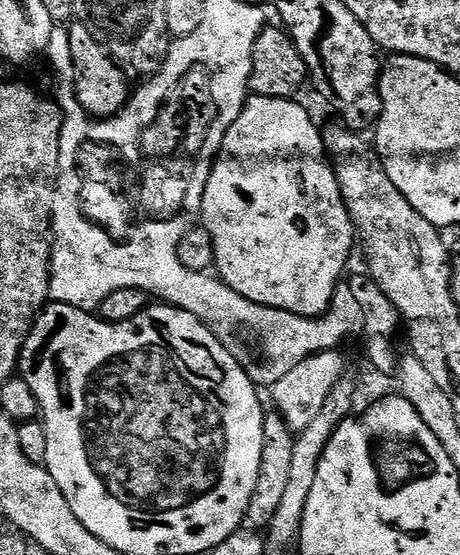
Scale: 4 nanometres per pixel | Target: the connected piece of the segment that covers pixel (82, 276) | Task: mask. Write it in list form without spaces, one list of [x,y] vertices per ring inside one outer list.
[[[67,34],[53,39],[46,49],[47,56],[60,79],[60,89],[54,96],[64,111],[62,141],[76,140],[61,151],[60,175],[56,178],[56,201],[52,211],[52,281],[48,283],[48,290],[57,305],[69,304],[75,308],[96,310],[107,296],[124,292],[127,288],[137,288],[140,292],[149,292],[156,296],[152,298],[159,298],[165,304],[194,314],[217,333],[236,332],[241,328],[260,343],[260,352],[264,355],[261,364],[249,363],[246,368],[252,383],[257,386],[275,384],[311,355],[339,349],[340,343],[355,328],[357,331],[360,311],[347,282],[341,282],[336,288],[324,315],[299,316],[250,302],[250,298],[242,298],[242,294],[208,272],[186,270],[178,258],[178,242],[182,242],[185,234],[194,227],[194,220],[184,214],[177,214],[174,222],[157,233],[132,236],[124,218],[124,206],[128,204],[126,156],[116,156],[116,146],[126,148],[132,156],[132,148],[128,148],[128,144],[120,144],[118,138],[124,117],[117,114],[94,122],[93,117],[76,101],[78,73],[70,54]]]

